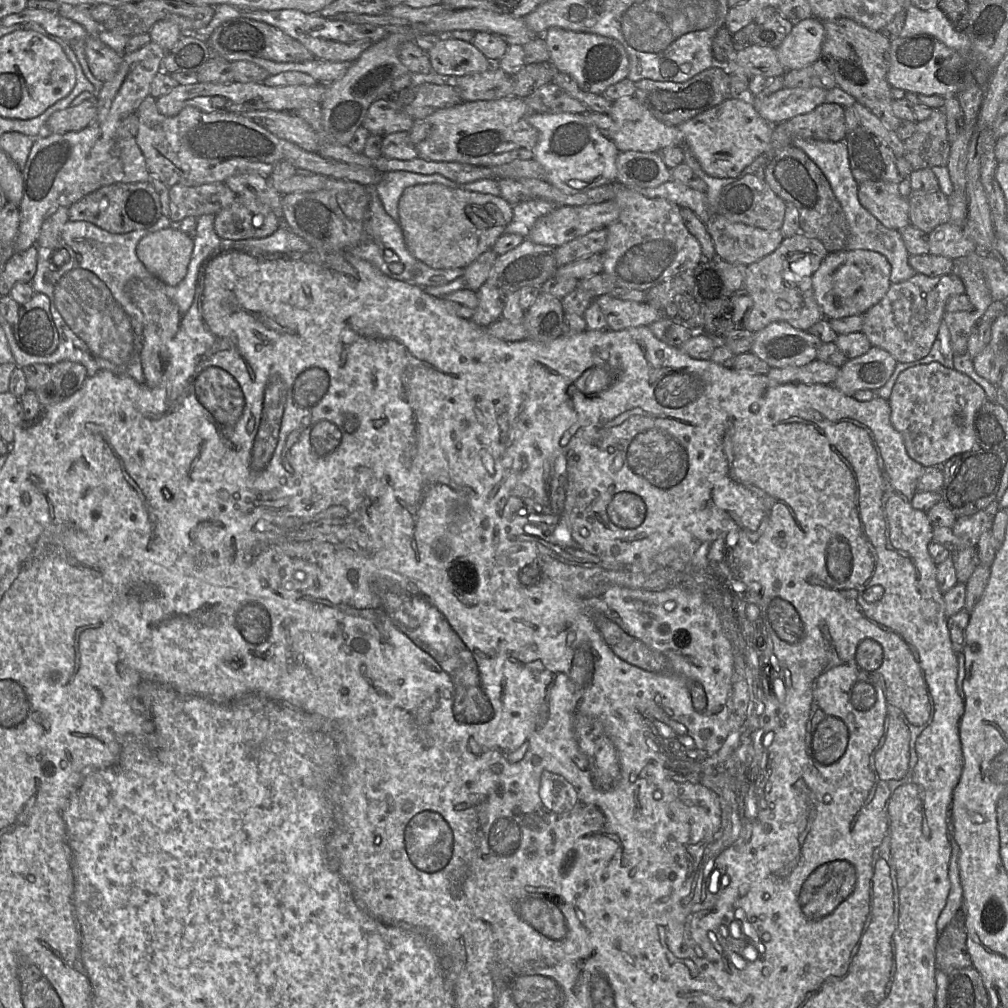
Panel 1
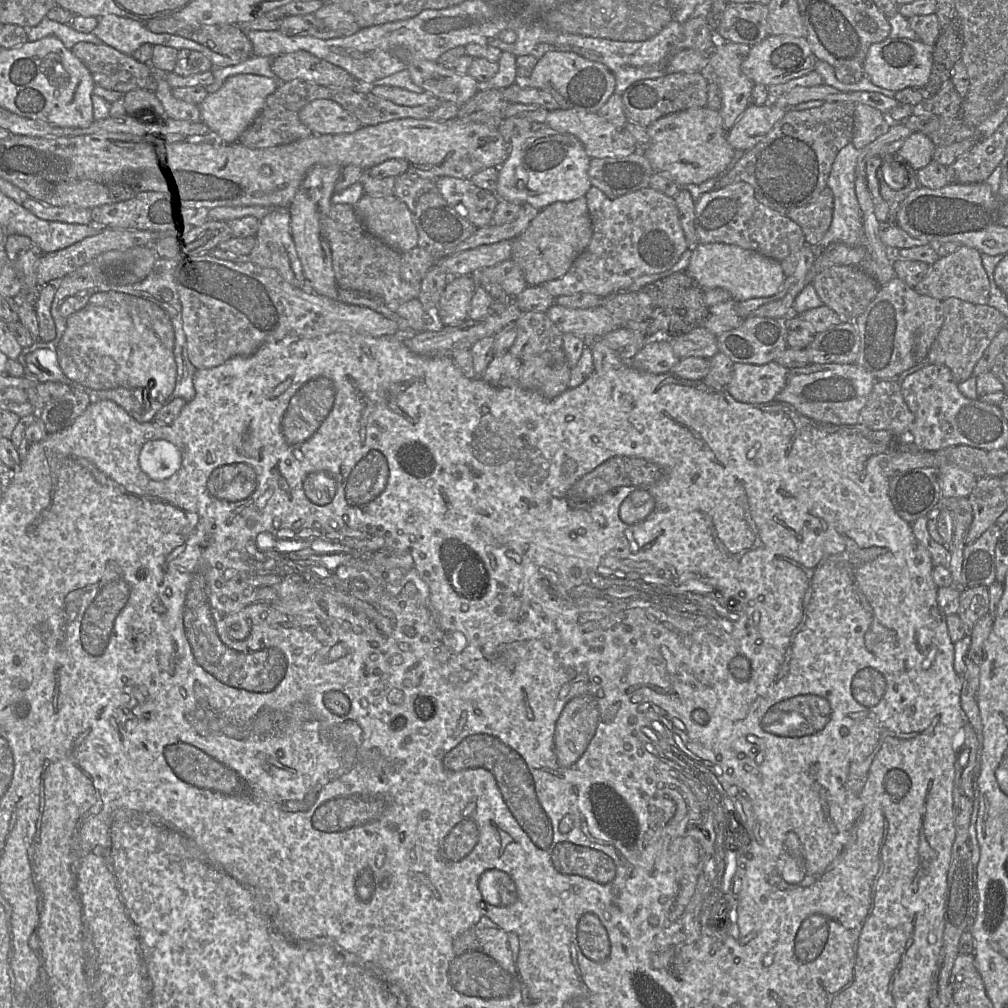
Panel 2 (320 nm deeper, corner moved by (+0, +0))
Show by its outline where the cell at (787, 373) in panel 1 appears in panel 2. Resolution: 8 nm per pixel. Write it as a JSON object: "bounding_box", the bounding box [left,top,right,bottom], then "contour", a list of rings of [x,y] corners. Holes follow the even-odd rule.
{"bounding_box":[727,361,789,403],"contour":[[[772,361],[763,365],[734,363],[727,392],[742,403],[769,403],[786,385],[789,369]]]}

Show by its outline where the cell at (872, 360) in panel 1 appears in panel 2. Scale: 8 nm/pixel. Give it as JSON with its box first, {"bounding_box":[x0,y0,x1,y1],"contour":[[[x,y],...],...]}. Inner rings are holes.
{"bounding_box":[776,363,877,425],"contour":[[[856,363],[809,364],[789,369],[786,385],[776,400],[792,405],[804,416],[834,425],[859,424],[860,412],[877,380]]]}

